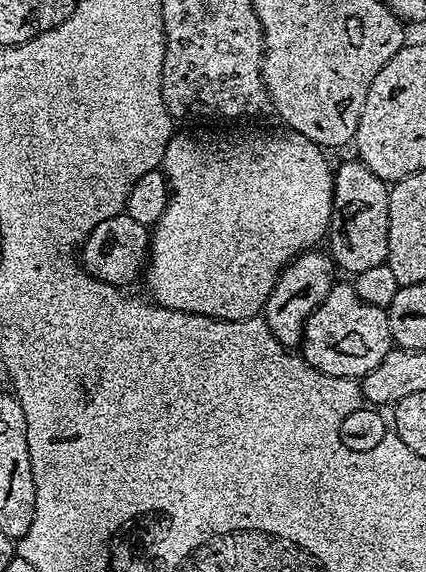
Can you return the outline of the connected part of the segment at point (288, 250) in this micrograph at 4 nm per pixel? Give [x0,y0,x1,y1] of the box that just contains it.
[145,132,335,323]

